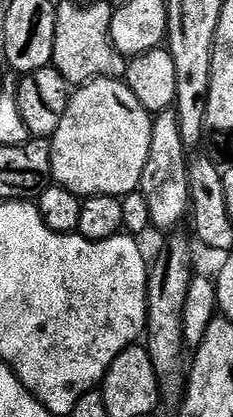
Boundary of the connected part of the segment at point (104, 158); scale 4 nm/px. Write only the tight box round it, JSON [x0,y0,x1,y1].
[51,78,153,199]

